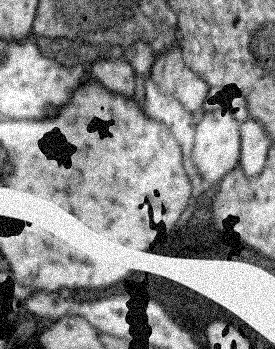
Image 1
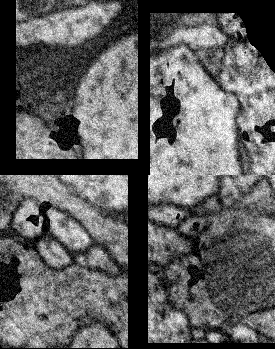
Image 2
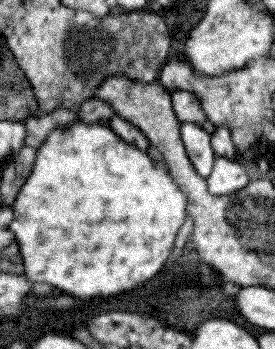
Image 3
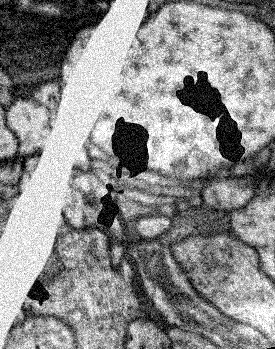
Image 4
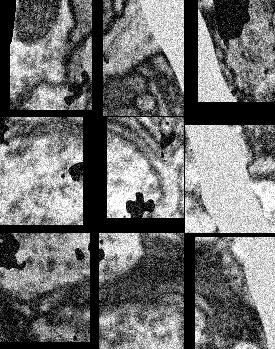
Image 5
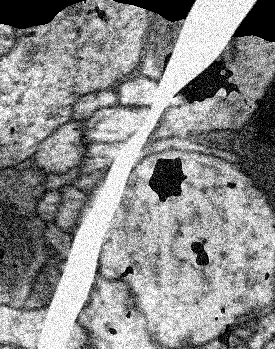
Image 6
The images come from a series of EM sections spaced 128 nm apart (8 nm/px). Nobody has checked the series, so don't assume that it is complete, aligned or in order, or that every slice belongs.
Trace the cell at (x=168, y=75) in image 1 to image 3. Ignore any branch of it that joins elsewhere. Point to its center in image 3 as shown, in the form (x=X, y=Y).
(x=187, y=108)

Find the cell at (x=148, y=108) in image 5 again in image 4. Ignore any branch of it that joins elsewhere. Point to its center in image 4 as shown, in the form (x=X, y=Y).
(x=150, y=226)

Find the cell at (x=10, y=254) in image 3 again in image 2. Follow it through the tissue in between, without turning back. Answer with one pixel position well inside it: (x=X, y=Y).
(x=210, y=59)

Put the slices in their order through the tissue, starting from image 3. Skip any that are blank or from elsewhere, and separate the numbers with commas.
3, 2, 6, 1, 4, 5

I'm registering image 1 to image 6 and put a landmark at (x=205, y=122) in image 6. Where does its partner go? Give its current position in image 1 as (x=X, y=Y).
(x=217, y=201)

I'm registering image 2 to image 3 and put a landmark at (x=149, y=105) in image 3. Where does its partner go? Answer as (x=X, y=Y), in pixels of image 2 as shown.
(x=154, y=248)

